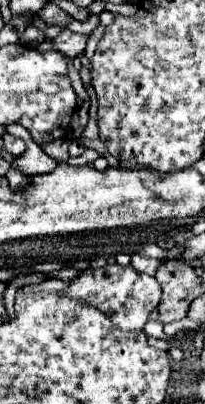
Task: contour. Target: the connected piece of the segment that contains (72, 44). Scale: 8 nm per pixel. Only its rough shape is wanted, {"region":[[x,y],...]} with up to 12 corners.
{"region":[[62,30],[52,38],[56,50],[74,58],[84,52],[88,36]]}

